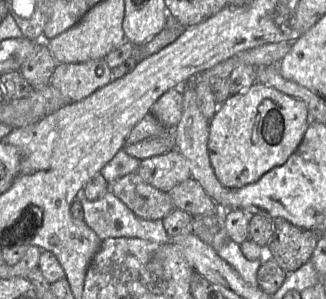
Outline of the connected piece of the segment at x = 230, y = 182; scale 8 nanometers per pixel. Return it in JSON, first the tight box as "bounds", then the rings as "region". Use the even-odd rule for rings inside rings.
{"bounds":[208,83,309,189],"region":[[[254,83],[248,89],[231,95],[220,104],[209,120],[208,155],[218,181],[228,189],[256,182],[266,172],[284,164],[301,143],[309,124],[307,105],[275,88]]]}

